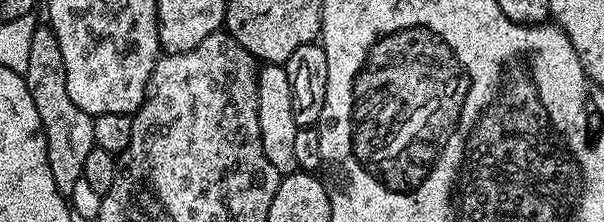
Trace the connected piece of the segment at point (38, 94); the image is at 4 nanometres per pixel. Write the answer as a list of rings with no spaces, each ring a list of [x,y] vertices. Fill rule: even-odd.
[[[37,26],[34,30],[30,38],[30,66],[26,66],[22,75],[30,90],[30,98],[34,98],[38,118],[42,118],[48,165],[50,174],[54,174],[56,189],[70,194],[74,190],[74,182],[84,179],[82,166],[86,166],[90,150],[96,147],[94,117],[86,114],[86,110],[78,110],[78,106],[70,102],[70,94],[66,91],[66,62],[62,62],[62,46],[58,46],[52,27]]]

